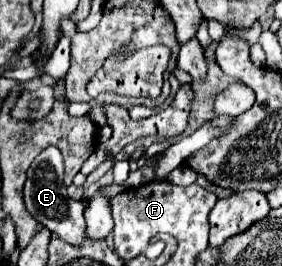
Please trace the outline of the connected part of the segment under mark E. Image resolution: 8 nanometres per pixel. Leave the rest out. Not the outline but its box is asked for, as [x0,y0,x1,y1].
[23,146,85,246]

